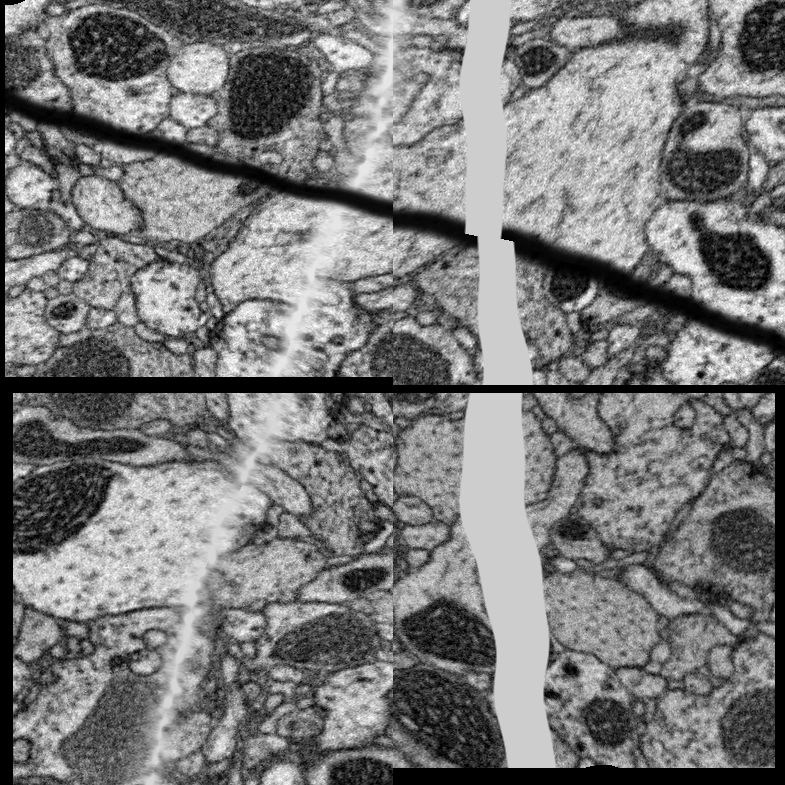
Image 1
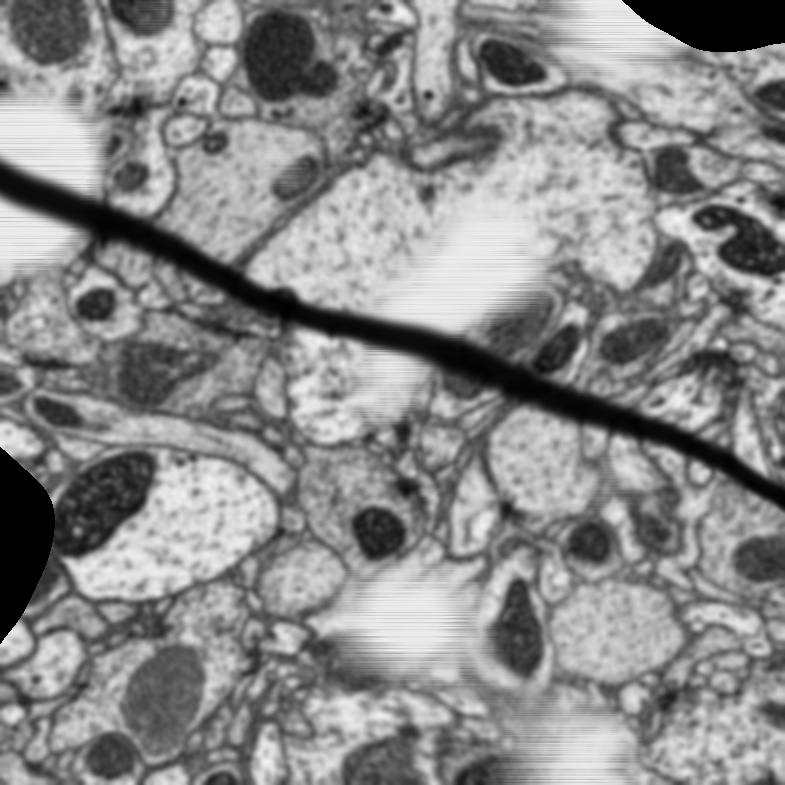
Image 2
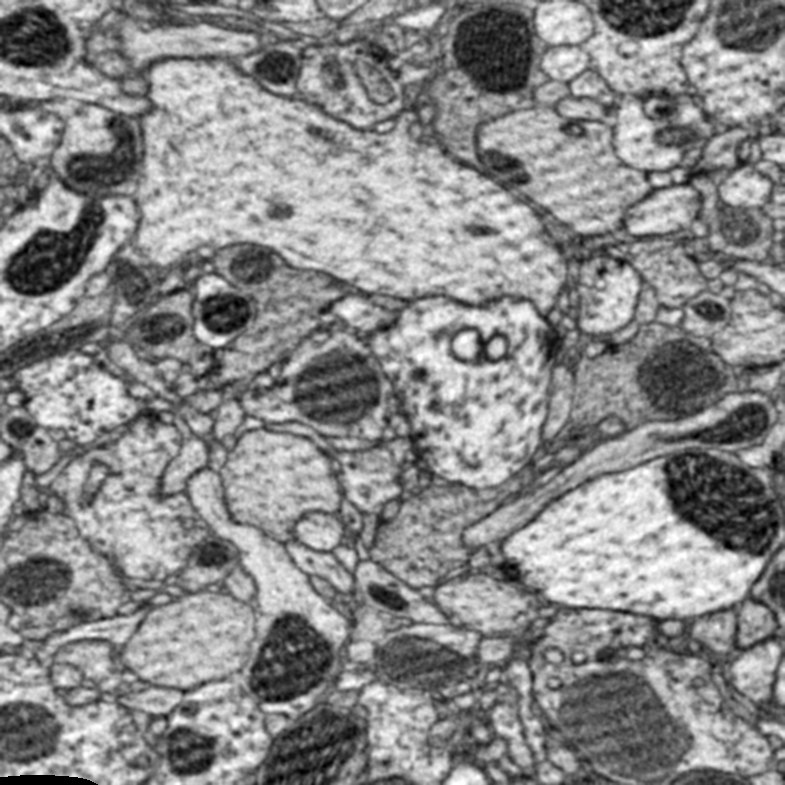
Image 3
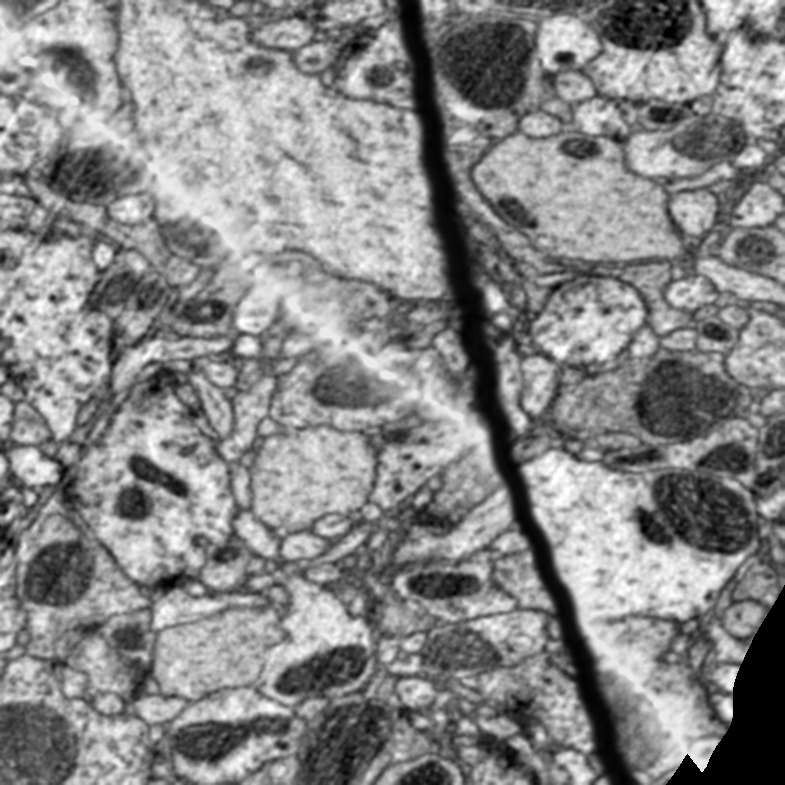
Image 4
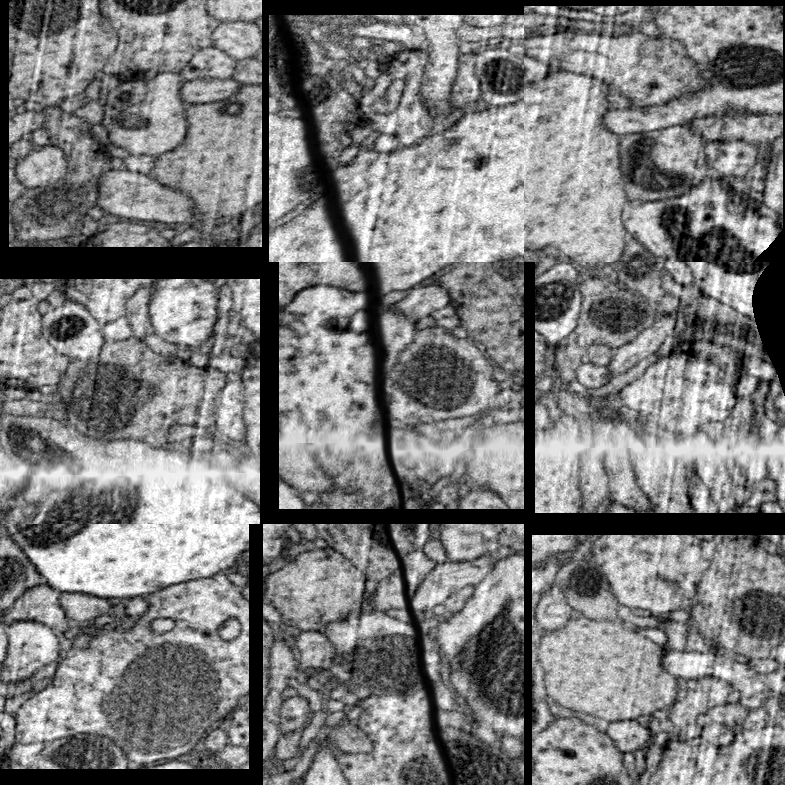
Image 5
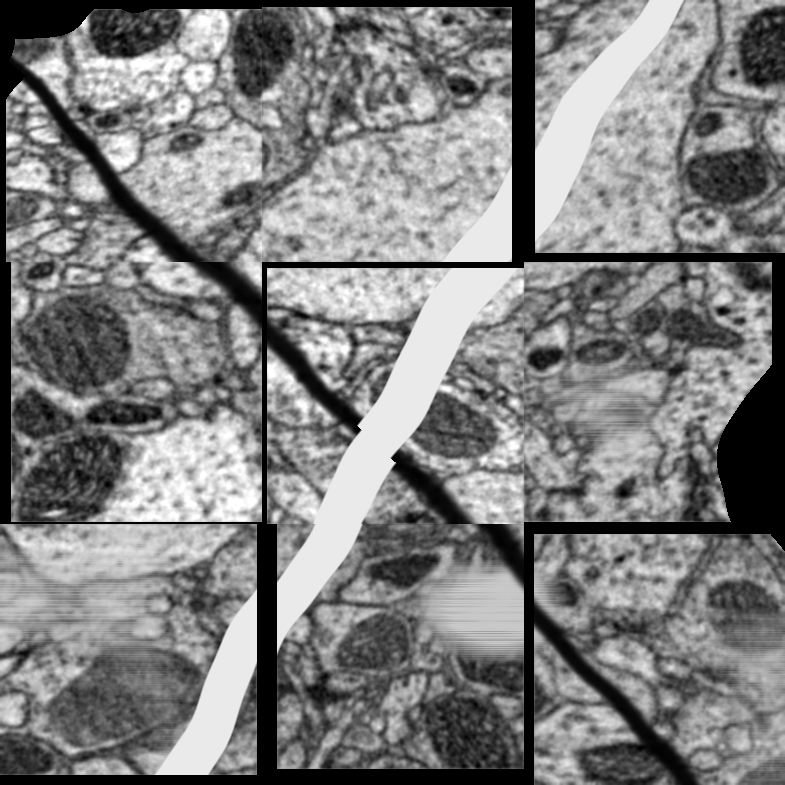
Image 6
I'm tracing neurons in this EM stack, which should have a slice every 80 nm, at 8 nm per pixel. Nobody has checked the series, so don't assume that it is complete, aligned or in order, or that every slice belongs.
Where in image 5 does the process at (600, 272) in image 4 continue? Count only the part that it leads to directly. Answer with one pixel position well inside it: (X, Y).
(104, 286)

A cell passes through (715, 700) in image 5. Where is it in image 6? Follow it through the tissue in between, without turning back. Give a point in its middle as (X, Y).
(704, 722)

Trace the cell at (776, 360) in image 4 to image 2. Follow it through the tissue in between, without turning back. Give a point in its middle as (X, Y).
(42, 329)

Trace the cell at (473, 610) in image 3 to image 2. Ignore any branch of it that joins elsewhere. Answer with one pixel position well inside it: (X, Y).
(300, 581)

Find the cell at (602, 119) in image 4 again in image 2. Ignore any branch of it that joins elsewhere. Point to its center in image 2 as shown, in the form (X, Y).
(198, 93)

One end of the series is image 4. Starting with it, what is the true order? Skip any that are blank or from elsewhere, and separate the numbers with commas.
4, 6, 1, 3, 5, 2

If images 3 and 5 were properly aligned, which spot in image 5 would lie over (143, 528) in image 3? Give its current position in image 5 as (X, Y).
(644, 554)

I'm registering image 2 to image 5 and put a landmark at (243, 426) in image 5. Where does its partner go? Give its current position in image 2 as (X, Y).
(281, 400)

